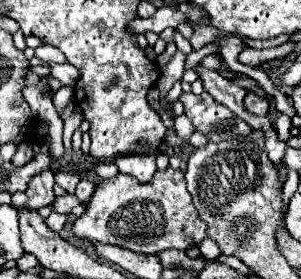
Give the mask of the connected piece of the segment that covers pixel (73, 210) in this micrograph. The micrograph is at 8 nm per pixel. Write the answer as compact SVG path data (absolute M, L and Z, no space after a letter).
M64 195L64 197L56 197L52 203L52 211L56 213L66 213L66 215L82 215L86 209L84 203L80 203L74 195Z

